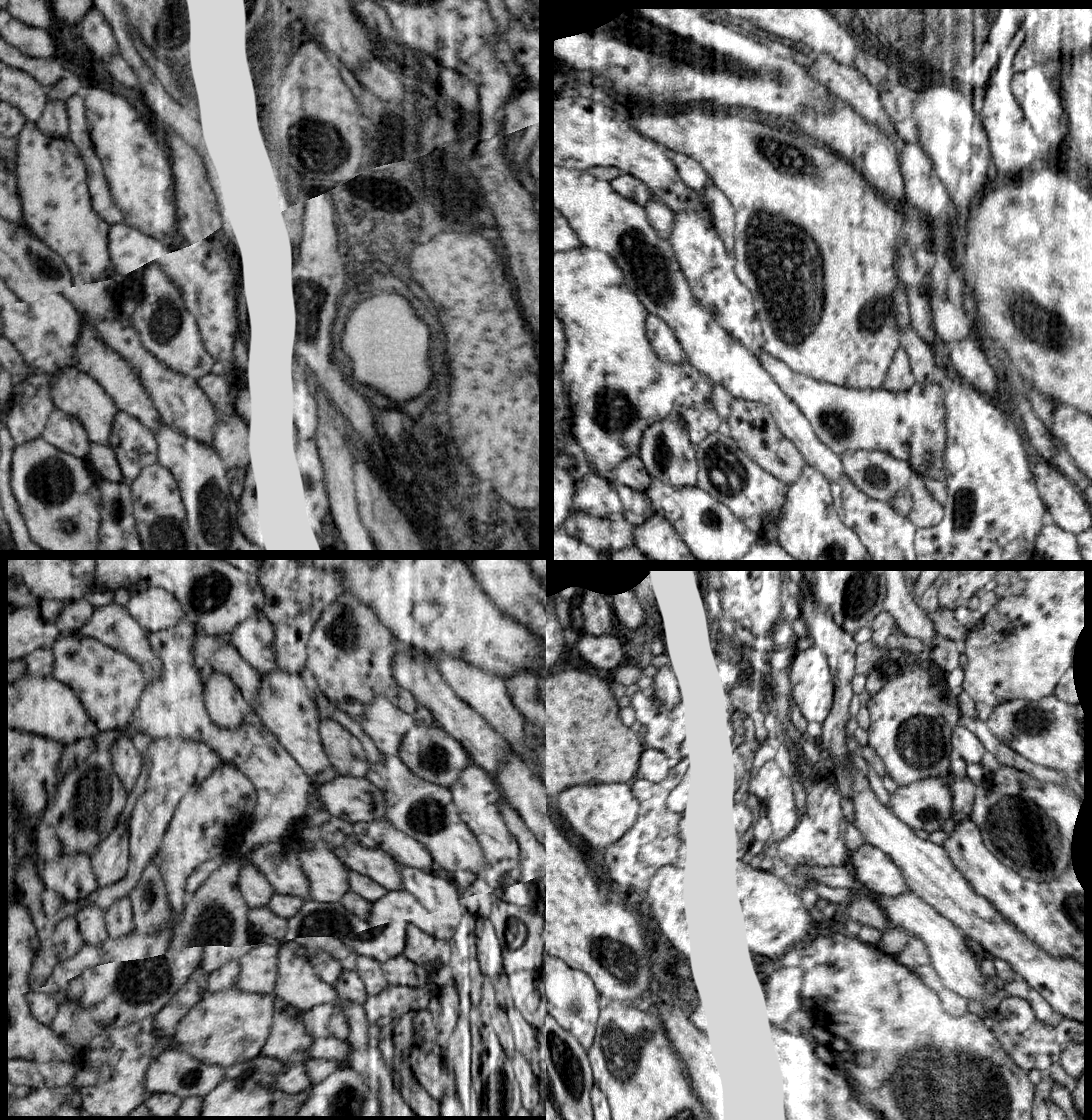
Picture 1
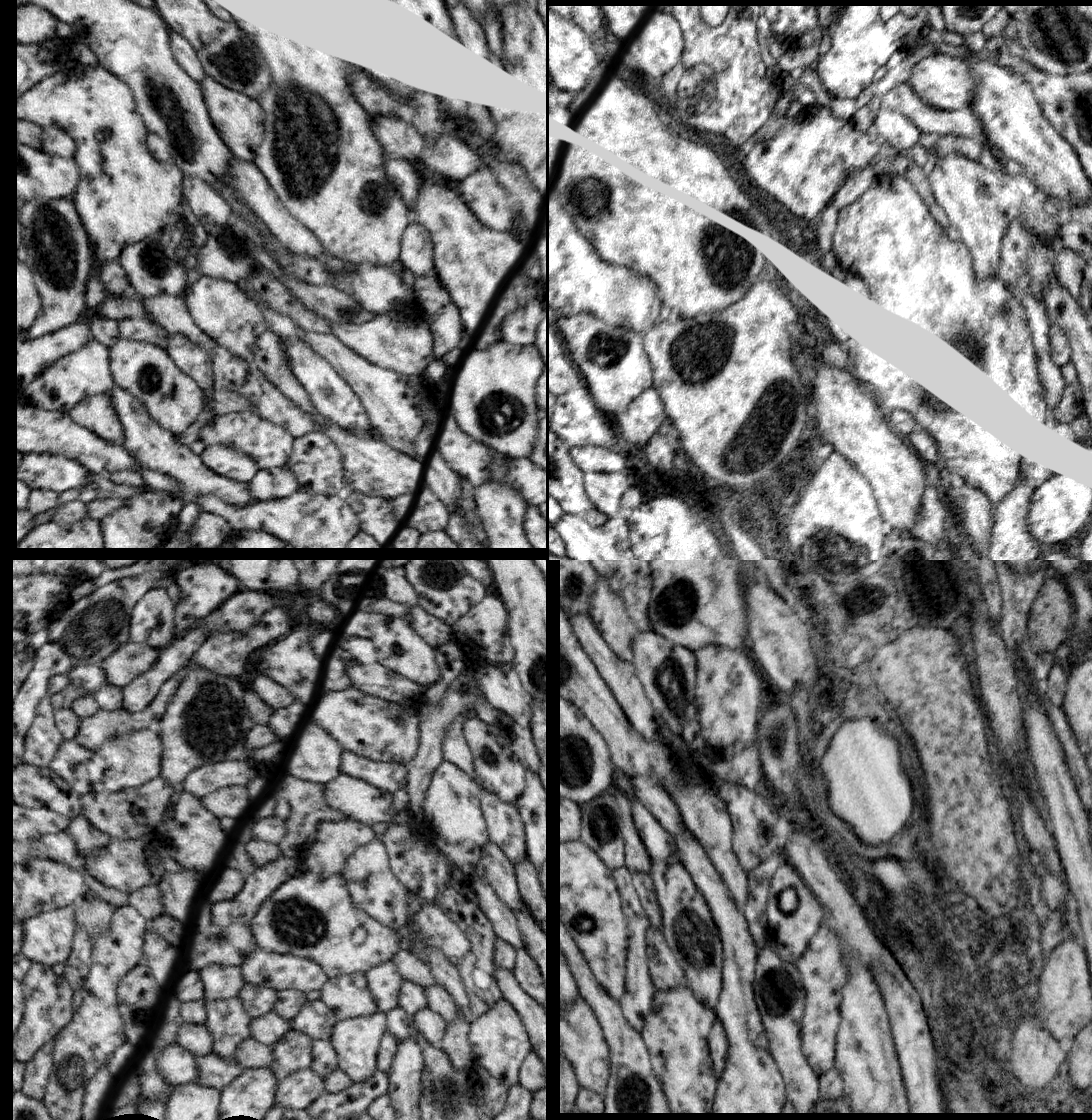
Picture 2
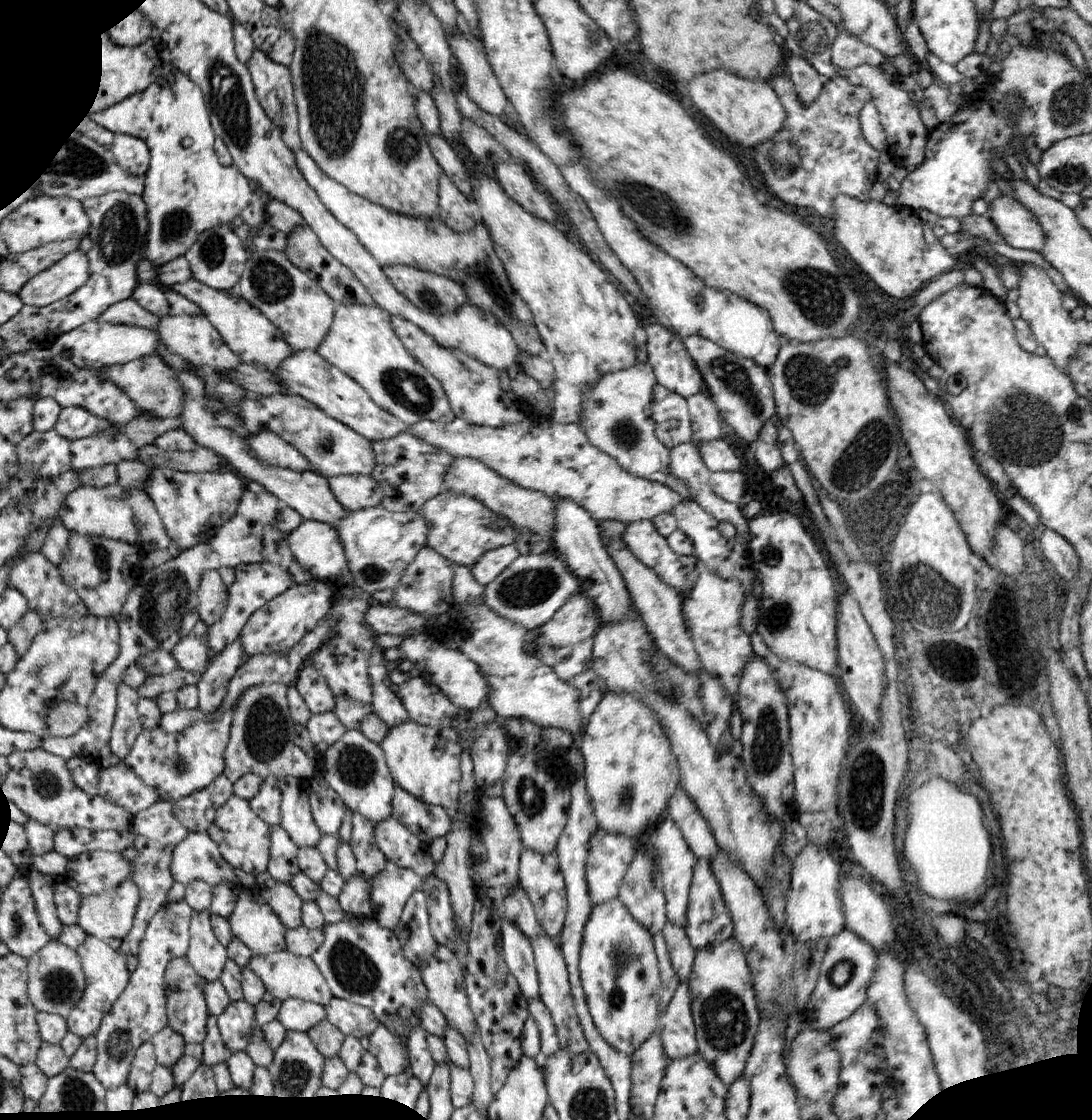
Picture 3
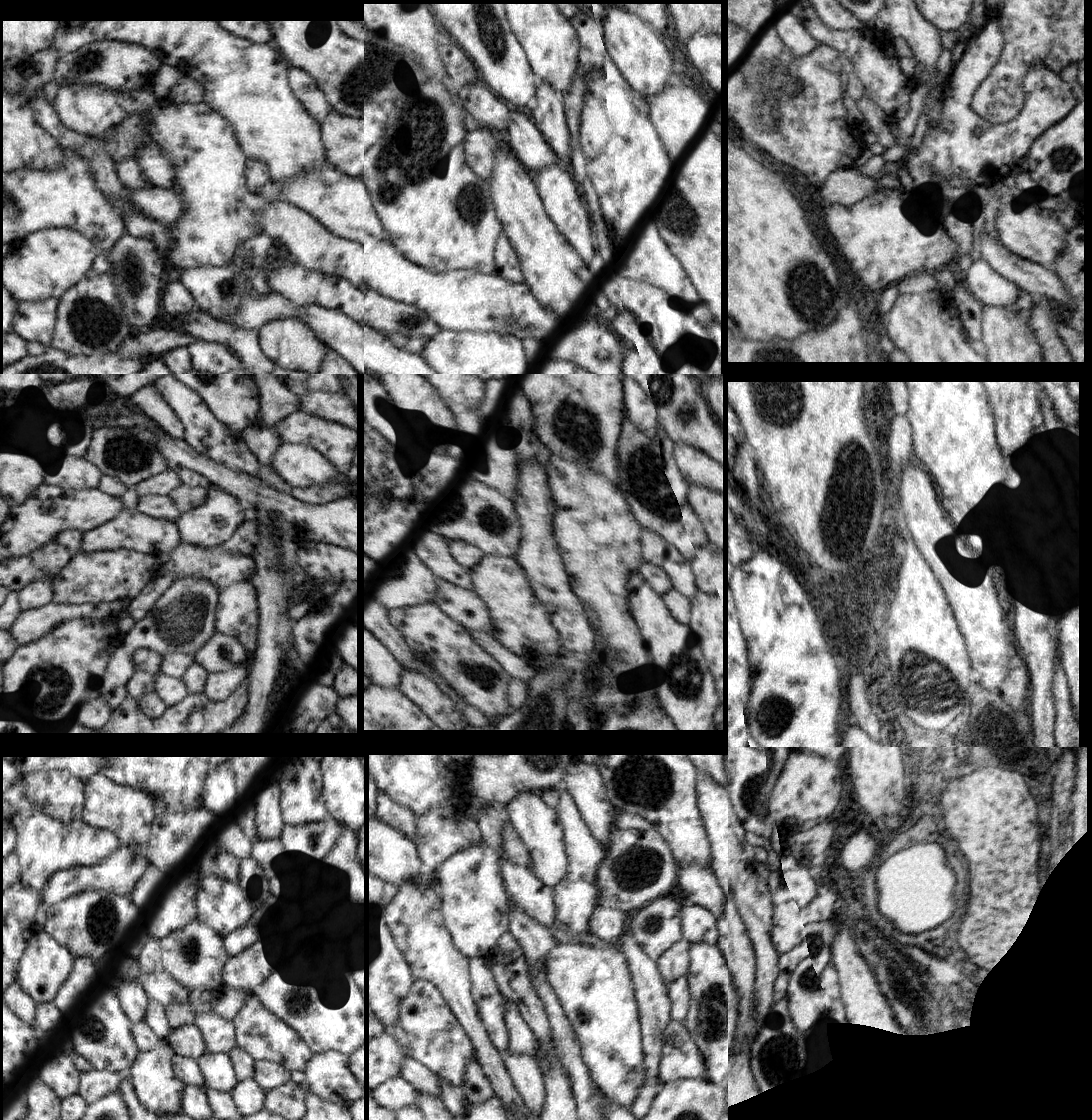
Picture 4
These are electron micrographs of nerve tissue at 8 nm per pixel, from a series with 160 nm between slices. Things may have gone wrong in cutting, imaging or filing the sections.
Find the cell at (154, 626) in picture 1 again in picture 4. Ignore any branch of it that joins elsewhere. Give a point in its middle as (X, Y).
(301, 466)

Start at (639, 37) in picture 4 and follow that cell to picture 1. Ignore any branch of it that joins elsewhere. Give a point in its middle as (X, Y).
(1014, 143)

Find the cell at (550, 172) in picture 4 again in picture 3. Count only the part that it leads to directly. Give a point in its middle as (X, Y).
(514, 180)

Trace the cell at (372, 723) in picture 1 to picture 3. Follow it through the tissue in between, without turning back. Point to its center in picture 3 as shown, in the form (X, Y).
(490, 566)

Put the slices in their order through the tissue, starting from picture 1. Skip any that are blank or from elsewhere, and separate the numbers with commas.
1, 3, 2, 4

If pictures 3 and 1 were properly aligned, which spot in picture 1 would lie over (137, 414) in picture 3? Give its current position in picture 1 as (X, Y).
(50, 593)

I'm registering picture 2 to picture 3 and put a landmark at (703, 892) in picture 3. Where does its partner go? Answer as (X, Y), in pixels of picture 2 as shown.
(647, 836)

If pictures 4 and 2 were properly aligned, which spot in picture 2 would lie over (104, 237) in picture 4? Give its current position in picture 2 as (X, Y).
(33, 209)

